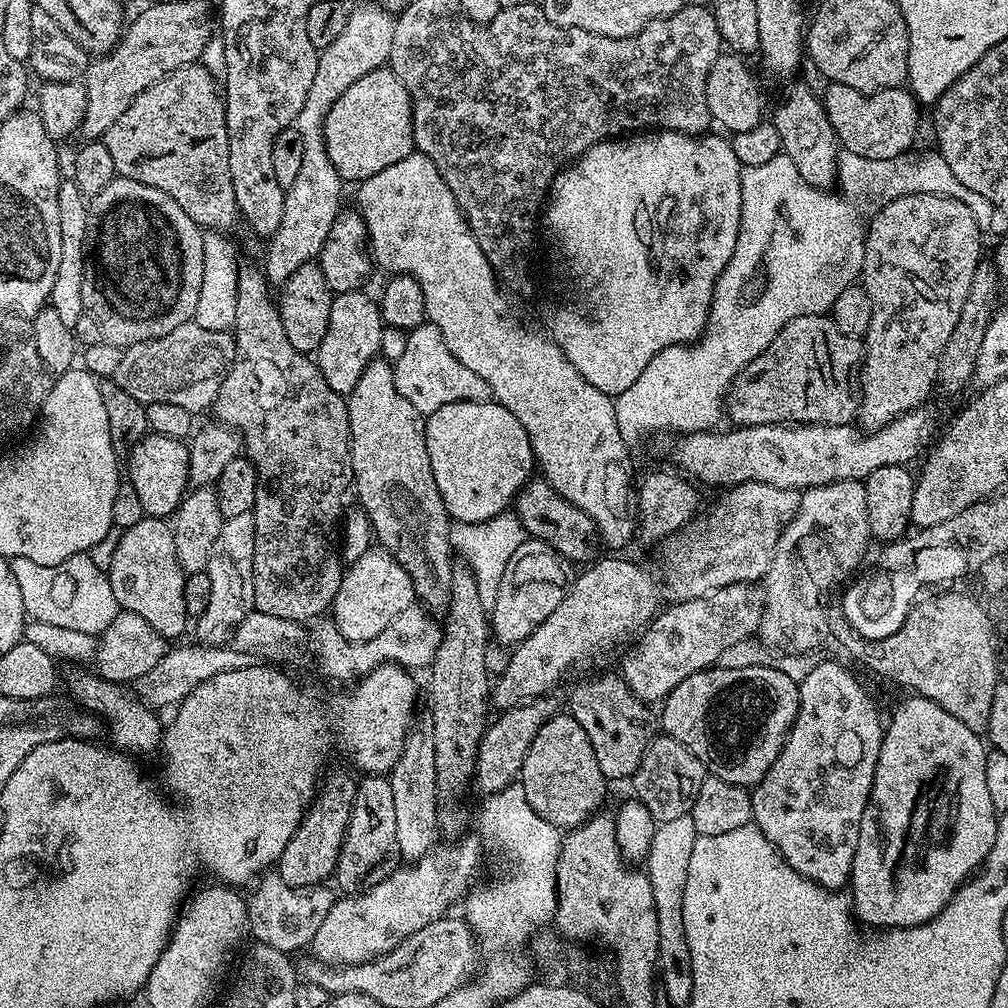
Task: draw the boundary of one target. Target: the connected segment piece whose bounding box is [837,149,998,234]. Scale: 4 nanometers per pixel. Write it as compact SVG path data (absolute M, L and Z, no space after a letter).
M841 149L837 160L837 185L839 193L849 207L858 208L857 213L864 218L871 218L881 211L894 198L904 197L912 193L933 193L935 196L950 197L960 201L971 210L975 216L975 224L982 234L994 224L998 213L993 204L982 194L967 189L965 185L954 175L946 160L939 151L932 150L924 154L916 154L910 150L900 156L890 159L870 159L860 154L851 153Z

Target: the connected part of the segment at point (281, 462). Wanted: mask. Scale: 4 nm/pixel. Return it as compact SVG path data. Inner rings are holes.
M259 263L240 265L234 322L236 361L218 390L214 413L220 424L239 433L243 451L254 462L258 474L258 494L251 510L256 527L254 609L262 614L274 614L274 618L312 622L331 609L346 567L342 559L344 495L347 492L349 495L353 483L348 405L345 397L330 390L315 359L290 346L273 289Z

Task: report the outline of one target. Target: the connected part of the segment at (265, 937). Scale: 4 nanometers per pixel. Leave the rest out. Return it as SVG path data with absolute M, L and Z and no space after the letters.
M264 874L255 881L252 893L247 893L248 932L251 939L258 944L274 946L289 954L296 953L298 948L307 949L312 943L314 934L318 934L330 906L334 906L338 896L327 883L314 886L286 886L278 874Z

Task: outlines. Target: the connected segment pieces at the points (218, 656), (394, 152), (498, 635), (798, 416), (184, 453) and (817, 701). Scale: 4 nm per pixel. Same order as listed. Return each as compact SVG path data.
M191 643L184 644L181 648L169 647L165 656L152 670L135 680L134 695L147 708L160 710L159 708L171 709L173 706L179 706L195 688L202 686L202 682L218 674L226 674L226 670L242 670L249 667L250 657L230 646Z
M385 66L366 74L366 78L358 78L358 82L330 106L324 123L324 141L326 154L330 154L330 162L344 182L369 180L378 170L402 162L402 158L414 151L412 99L391 67Z
M526 538L514 554L510 554L510 562L506 562L506 570L502 574L502 582L498 586L496 603L490 612L490 632L500 644L515 646L522 643L529 634L554 610L558 610L562 598L570 590L574 579L574 565L566 559L554 546L545 540Z
M827 315L799 316L786 322L766 350L732 379L732 386L726 393L727 419L729 416L733 425L745 428L759 424L852 424L858 416L854 381L861 367L862 344L857 337L842 334Z
M149 431L132 448L126 457L126 480L134 486L142 501L145 516L171 517L184 500L190 485L188 481L188 444L184 440L166 438Z
M821 659L819 662L816 663L814 666L814 670L811 670L810 674L806 676L806 678L802 679L799 683L800 685L800 705L798 706L798 714L794 718L794 722L792 723L792 729L788 731L788 737L786 738L786 742L782 746L782 750L778 754L778 758L774 758L774 766L770 766L770 770L766 770L766 774L759 780L757 784L751 789L752 794L752 823L756 825L757 828L762 830L762 834L764 837L767 838L769 842L779 852L782 854L782 858L785 862L795 872L798 874L802 874L804 878L807 880L813 880L815 884L819 884L822 888L830 888L833 890L840 890L845 887L849 883L851 874L852 874L852 863L854 862L854 850L858 850L858 830L862 826L862 814L866 810L866 806L868 805L868 795L870 794L870 790L872 789L872 783L874 782L874 770L878 766L878 750L882 746L882 742L884 741L884 729L885 725L882 723L882 716L880 720L880 712L876 709L875 704L872 702L871 698L868 697L868 692L866 689L860 685L859 680L846 668L843 668L842 665L839 664L836 660L824 660Z

